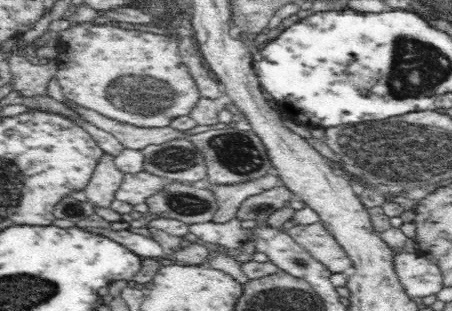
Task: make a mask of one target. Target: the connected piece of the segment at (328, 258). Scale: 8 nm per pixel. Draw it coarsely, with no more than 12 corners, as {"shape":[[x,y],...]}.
{"shape":[[321,221],[288,233],[336,274],[351,271],[347,253]]}

